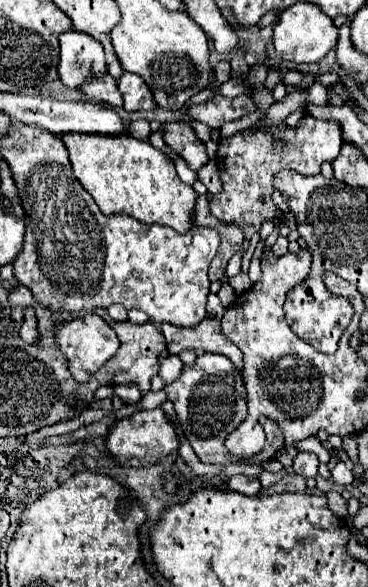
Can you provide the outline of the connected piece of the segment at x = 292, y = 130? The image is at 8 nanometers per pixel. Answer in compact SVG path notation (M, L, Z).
M308 111L296 127L264 127L258 133L236 133L220 141L218 169L222 179L222 193L212 197L210 213L224 223L234 223L244 229L244 235L260 231L264 221L284 219L274 201L274 175L284 167L302 175L318 175L324 161L334 161L340 155L342 135L336 121L318 121Z

